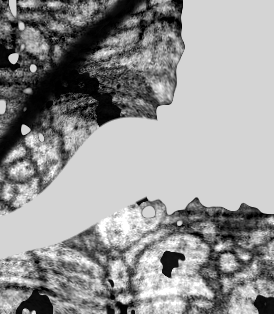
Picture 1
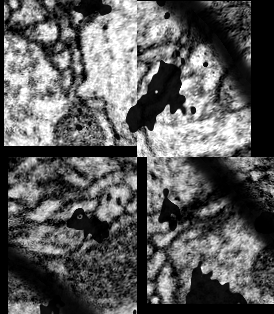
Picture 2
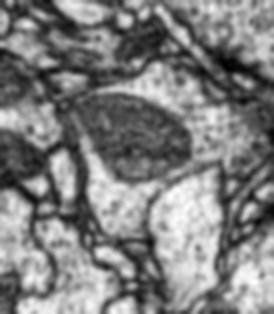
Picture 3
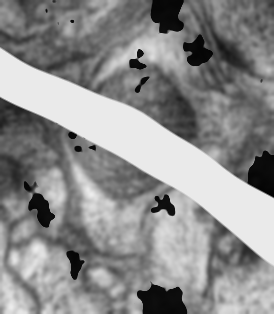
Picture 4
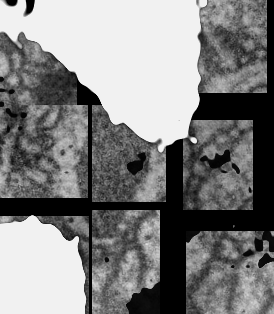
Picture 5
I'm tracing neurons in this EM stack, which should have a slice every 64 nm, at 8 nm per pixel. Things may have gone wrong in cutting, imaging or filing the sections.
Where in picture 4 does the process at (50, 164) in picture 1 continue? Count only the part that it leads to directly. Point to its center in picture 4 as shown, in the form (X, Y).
(48, 185)

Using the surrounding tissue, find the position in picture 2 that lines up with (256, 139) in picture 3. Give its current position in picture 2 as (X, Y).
(186, 277)

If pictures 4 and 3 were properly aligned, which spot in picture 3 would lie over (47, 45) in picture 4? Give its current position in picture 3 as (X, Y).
(29, 45)

